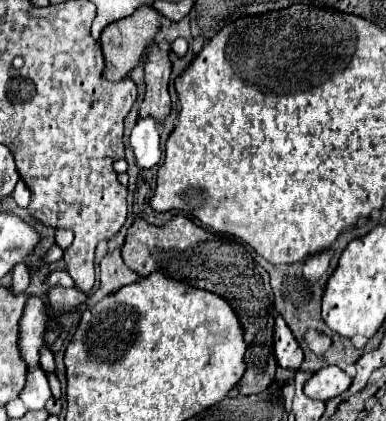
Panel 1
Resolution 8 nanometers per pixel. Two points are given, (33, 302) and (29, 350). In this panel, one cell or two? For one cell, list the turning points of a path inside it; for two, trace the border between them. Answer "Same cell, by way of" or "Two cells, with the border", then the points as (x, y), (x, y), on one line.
Same cell, by way of (30, 326)

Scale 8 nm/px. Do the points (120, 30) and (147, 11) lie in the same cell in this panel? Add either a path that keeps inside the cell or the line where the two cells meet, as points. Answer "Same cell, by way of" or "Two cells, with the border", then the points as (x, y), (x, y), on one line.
Same cell, by way of (133, 22)

